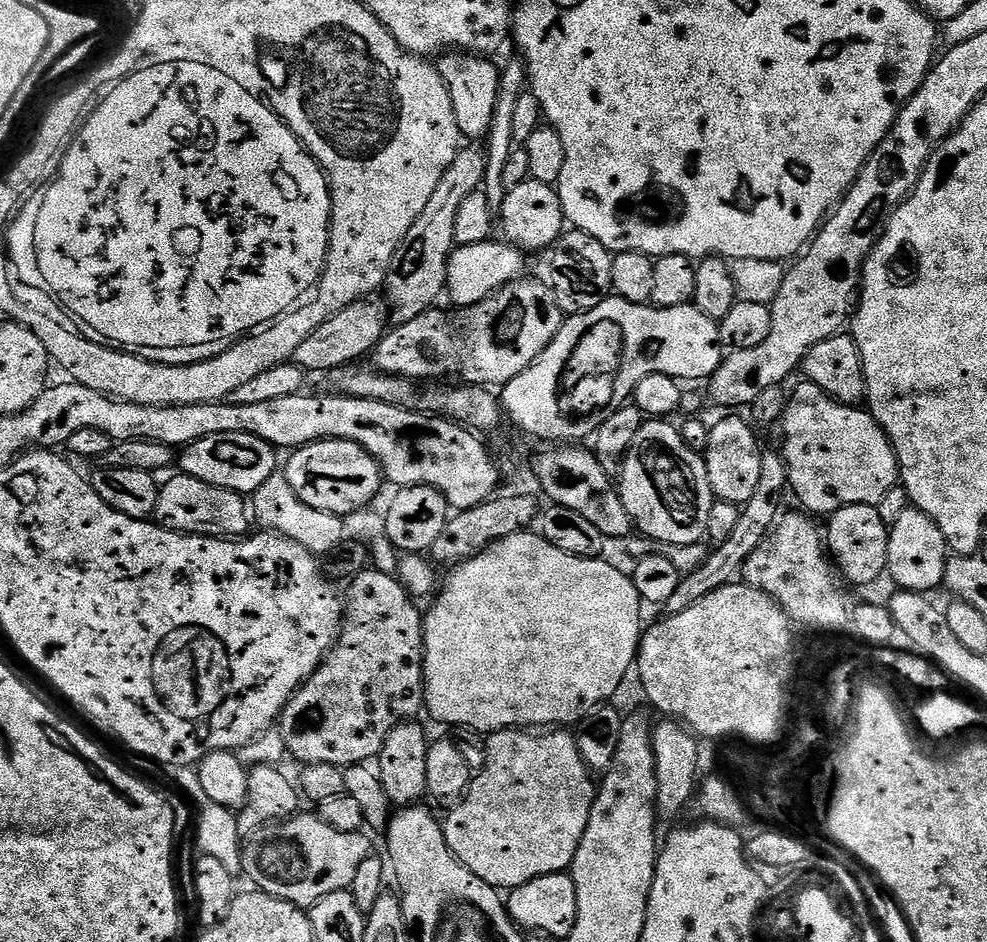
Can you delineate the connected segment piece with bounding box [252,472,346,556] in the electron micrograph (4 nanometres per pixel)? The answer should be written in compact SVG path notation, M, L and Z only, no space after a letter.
M282 472L271 475L252 496L252 514L261 529L275 532L305 546L315 556L325 556L335 549L346 536L344 533L345 521L338 516L328 515L325 512L314 510L306 506L290 487L289 480Z

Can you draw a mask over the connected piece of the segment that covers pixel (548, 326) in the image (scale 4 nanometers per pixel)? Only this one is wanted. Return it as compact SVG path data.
M521 278L511 284L502 286L490 298L478 302L473 308L462 308L452 312L443 312L440 306L428 312L418 314L418 318L410 318L410 322L397 324L385 332L380 345L371 353L370 364L378 372L391 376L405 376L413 382L428 380L431 376L444 376L453 372L461 376L468 386L503 386L518 378L526 366L530 366L550 346L554 334L563 326L566 319L564 311L556 304L556 295L543 279L528 280Z

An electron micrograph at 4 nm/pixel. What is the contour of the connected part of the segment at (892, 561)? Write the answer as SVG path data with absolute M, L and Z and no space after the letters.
M910 506L906 514L898 517L888 530L887 575L892 575L897 589L906 592L935 593L936 587L944 584L944 571L950 559L950 549L942 530L925 512Z

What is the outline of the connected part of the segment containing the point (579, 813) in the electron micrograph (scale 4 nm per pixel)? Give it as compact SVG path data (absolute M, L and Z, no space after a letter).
M507 728L501 732L493 732L487 737L488 745L484 748L484 773L473 775L472 783L468 785L468 791L464 793L462 802L457 803L452 813L448 817L443 817L444 837L448 843L448 849L456 855L456 859L462 861L471 872L478 874L478 878L482 878L482 882L486 882L497 890L511 890L522 886L526 882L534 882L534 878L542 878L543 876L555 876L564 874L571 869L574 862L574 854L578 850L578 846L582 842L582 834L586 834L586 822L590 822L590 810L596 801L598 791L597 785L594 783L593 773L588 771L584 765L582 754L578 750L578 742L573 733L568 730L548 730L544 736L531 736L533 733L528 730L518 728Z

